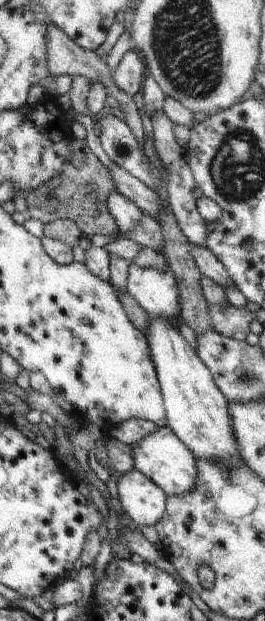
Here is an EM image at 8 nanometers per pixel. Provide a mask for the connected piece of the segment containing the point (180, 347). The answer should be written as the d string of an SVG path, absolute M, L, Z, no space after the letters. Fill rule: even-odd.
M149 316L147 331L145 332L150 347L151 359L163 394L165 411L168 417L167 426L176 433L176 436L193 452L197 459L222 461L234 468L241 467L244 462L241 460L235 434L231 429L232 421L227 405L229 400L220 392L220 389L213 381L210 369L200 360L195 349L184 339L175 323L162 317Z

